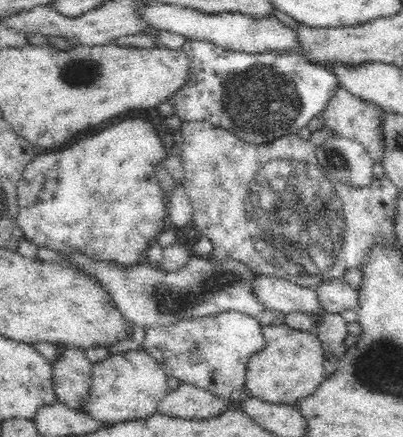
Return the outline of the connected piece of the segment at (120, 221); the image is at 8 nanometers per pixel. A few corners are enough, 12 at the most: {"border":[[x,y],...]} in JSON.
{"border":[[155,127],[38,151],[24,239],[142,262],[165,227]]}

